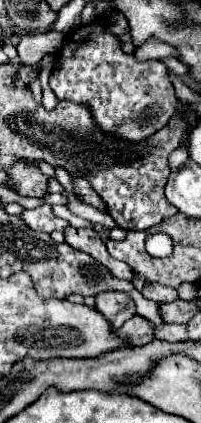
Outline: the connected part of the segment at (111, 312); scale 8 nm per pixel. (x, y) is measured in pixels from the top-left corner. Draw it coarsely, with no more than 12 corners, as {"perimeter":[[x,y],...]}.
{"perimeter":[[122,292],[96,294],[96,310],[118,330],[136,314]]}

